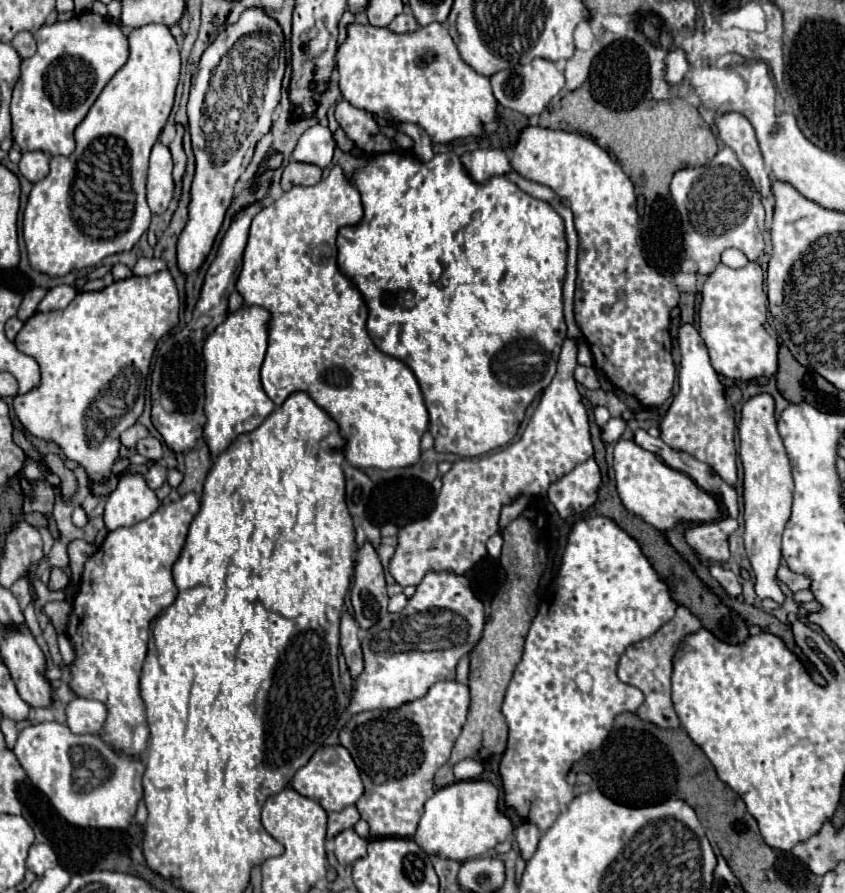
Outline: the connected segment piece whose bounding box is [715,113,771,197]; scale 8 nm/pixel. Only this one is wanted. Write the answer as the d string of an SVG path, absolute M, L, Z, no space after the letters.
M721 113L715 117L715 125L721 141L737 153L737 159L747 169L757 191L767 197L771 193L771 181L755 139L753 125L741 113Z

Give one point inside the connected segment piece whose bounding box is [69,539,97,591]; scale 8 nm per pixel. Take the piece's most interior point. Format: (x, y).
(79, 551)

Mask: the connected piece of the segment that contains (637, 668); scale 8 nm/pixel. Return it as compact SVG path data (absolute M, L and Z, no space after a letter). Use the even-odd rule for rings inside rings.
M683 605L677 607L677 613L675 617L665 623L659 631L655 631L651 637L647 639L641 639L633 645L629 645L625 649L625 653L621 655L619 659L619 665L617 665L617 677L627 683L627 685L633 685L637 689L643 691L645 695L645 701L643 705L637 709L637 715L645 721L651 721L659 727L665 727L665 729L675 729L679 727L679 717L673 709L673 703L671 703L671 657L675 653L675 647L677 643L687 635L687 633L693 633L701 627L701 621Z

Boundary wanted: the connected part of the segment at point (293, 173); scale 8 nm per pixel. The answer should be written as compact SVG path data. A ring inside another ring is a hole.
M291 161L283 171L281 187L283 191L287 191L293 185L317 185L319 181L321 181L321 169L317 165Z

